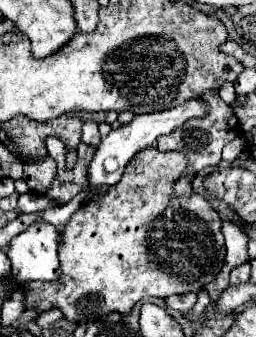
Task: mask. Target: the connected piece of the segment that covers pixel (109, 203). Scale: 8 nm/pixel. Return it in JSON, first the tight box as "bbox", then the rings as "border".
{"bbox":[22,147,226,321],"border":[[[154,147],[136,153],[126,167],[120,185],[114,185],[106,197],[98,197],[92,205],[78,209],[70,223],[64,227],[64,241],[58,247],[62,277],[60,281],[46,283],[46,295],[40,291],[42,283],[22,285],[26,293],[26,307],[36,313],[60,309],[68,321],[98,321],[110,313],[130,313],[132,307],[146,297],[170,297],[176,293],[198,293],[204,285],[214,281],[226,255],[222,221],[212,205],[192,193],[192,197],[174,197],[172,185],[186,171],[186,157],[178,151],[160,153]]]}

